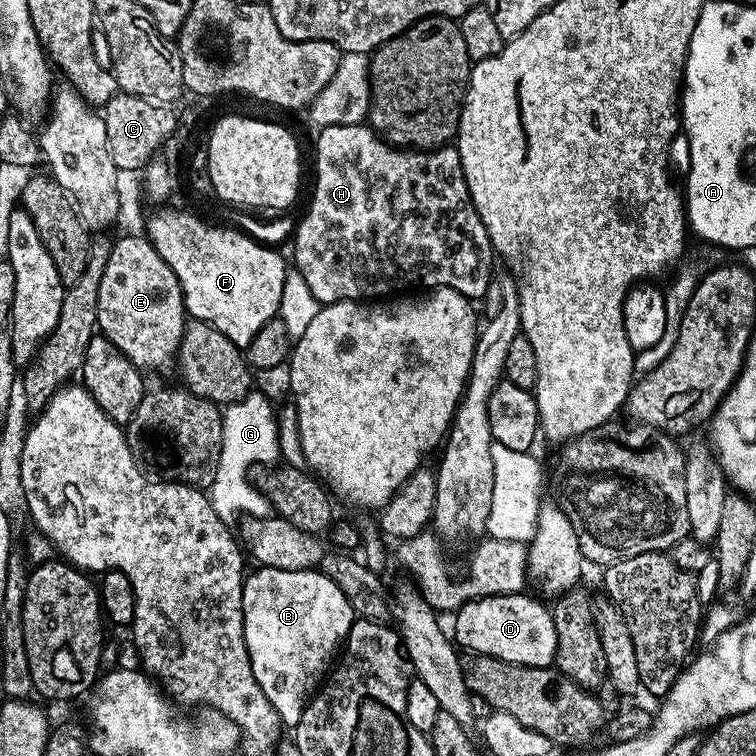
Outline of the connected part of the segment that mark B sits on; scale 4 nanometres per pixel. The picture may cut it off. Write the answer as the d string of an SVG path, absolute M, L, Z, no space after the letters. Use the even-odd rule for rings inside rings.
M257 567L255 571L249 571L245 575L242 590L244 641L250 654L250 666L254 670L258 686L262 686L262 694L266 694L270 706L274 706L281 725L295 726L302 718L310 697L333 667L334 657L347 640L348 632L352 629L354 609L346 594L342 594L342 590L334 586L334 582L323 570L274 570Z

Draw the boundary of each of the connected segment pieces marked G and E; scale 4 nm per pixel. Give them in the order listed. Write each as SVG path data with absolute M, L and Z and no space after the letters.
M253 390L238 402L227 405L223 413L222 454L218 458L218 474L214 474L210 489L214 510L225 522L235 521L239 516L267 516L270 512L268 499L252 484L250 473L257 466L272 466L281 459L277 409L272 408L271 402L259 390Z
M147 235L124 236L112 245L98 289L96 327L135 368L164 368L176 359L186 323L184 291Z

